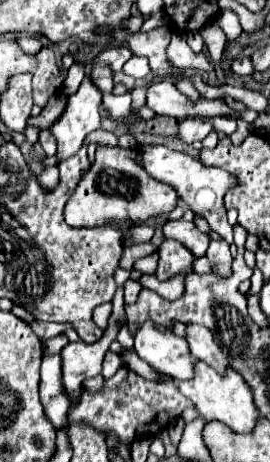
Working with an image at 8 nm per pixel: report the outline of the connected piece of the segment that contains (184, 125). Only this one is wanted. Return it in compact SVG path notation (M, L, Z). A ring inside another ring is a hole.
M184 120L184 122L180 122L180 126L176 130L176 136L178 136L178 140L182 140L186 144L192 144L196 140L204 140L210 130L212 130L212 124L210 122Z

